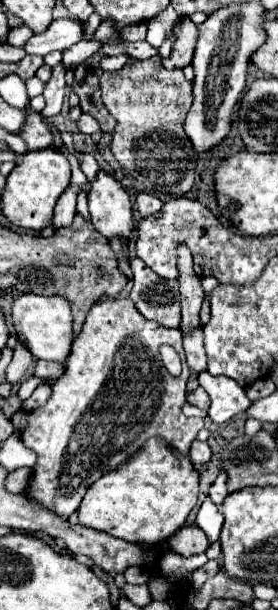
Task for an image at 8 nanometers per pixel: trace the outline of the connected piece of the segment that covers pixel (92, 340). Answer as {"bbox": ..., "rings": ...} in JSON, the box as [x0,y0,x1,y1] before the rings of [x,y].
{"bbox":[22,297,204,519],"rings":[[[104,297],[90,307],[82,331],[72,343],[64,375],[52,385],[48,403],[30,413],[30,425],[22,435],[24,445],[38,455],[28,487],[32,499],[68,519],[70,513],[78,509],[86,489],[104,475],[104,467],[106,471],[114,471],[150,437],[166,439],[180,453],[190,451],[190,443],[204,427],[204,419],[192,419],[182,413],[182,405],[186,403],[186,381],[190,377],[188,367],[184,363],[182,375],[172,377],[160,359],[160,345],[164,343],[174,347],[180,359],[184,359],[182,339],[184,335],[180,329],[166,329],[144,319],[134,303],[130,303],[130,297]]]}

